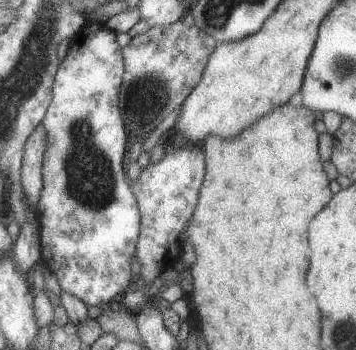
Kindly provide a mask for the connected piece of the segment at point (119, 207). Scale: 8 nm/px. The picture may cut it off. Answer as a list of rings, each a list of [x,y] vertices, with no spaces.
[[[88,22],[70,42],[65,60],[61,62],[59,70],[55,75],[55,82],[52,86],[52,101],[43,117],[42,123],[47,133],[48,147],[44,152],[42,160],[43,188],[40,194],[40,201],[37,204],[37,214],[40,224],[40,243],[43,254],[42,260],[51,268],[51,272],[59,281],[60,290],[70,292],[77,299],[81,299],[88,307],[109,305],[113,296],[127,290],[131,282],[131,261],[136,253],[136,244],[140,235],[140,210],[136,196],[130,187],[130,180],[126,174],[126,163],[128,162],[127,152],[132,139],[129,137],[124,120],[122,119],[119,101],[120,86],[124,75],[124,56],[122,46],[118,43],[117,33],[103,23]]]

